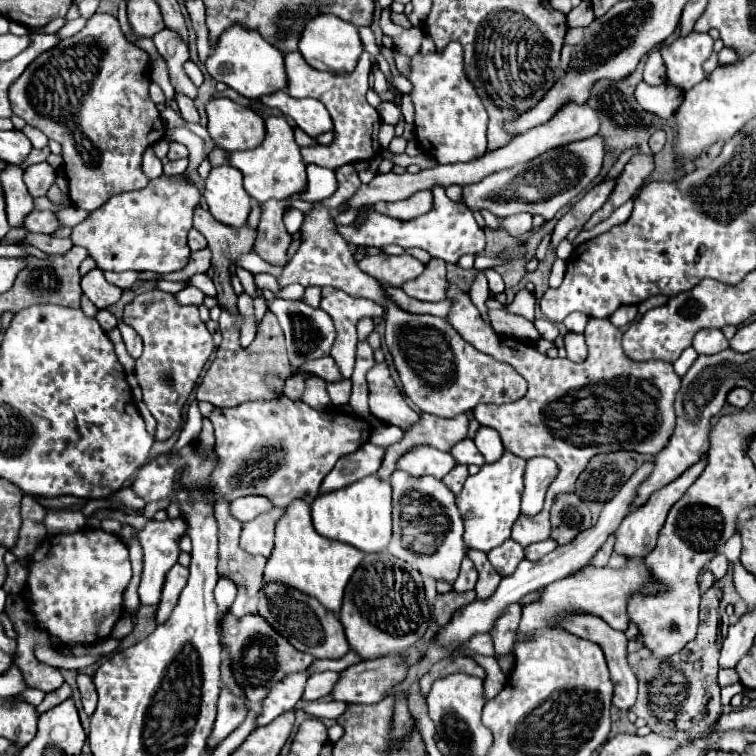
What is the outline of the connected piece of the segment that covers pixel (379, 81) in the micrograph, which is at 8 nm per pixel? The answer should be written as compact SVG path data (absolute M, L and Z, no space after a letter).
M376 64L372 66L372 74L374 74L374 88L376 88L376 92L380 94L380 98L382 98L382 100L394 100L394 96L388 92L386 78L384 78L382 70L380 70Z

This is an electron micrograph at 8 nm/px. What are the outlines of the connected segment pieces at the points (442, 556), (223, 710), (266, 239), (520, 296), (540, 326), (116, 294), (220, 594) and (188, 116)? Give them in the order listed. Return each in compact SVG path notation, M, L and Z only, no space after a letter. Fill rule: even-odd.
M396 470L390 476L392 484L392 542L388 552L400 560L406 560L422 574L434 576L436 580L448 580L450 584L458 576L460 560L466 554L464 548L464 524L458 516L454 494L432 476L414 478L402 470Z
M228 690L220 692L218 716L216 716L216 724L210 734L208 746L218 746L246 718L246 712L248 712L246 704L248 704L246 698L236 698Z
M268 200L260 204L260 222L258 222L258 236L254 250L256 254L266 260L268 264L284 266L286 264L286 248L290 246L292 236L286 232L282 224L282 214L287 208L297 208L303 213L312 210L313 204L305 201Z
M522 288L522 290L516 292L514 302L506 304L504 310L510 312L510 314L520 314L520 316L524 316L528 320L534 320L534 306L536 306L534 294L528 288Z
M534 320L534 326L536 326L536 330L540 332L542 338L546 338L546 340L556 340L558 328L556 328L556 324L552 324L550 320Z
M94 268L82 278L82 290L84 294L98 306L98 308L108 308L114 302L118 302L122 290L110 282L106 282L102 270Z
M220 576L218 584L216 584L216 602L218 602L218 608L220 608L218 610L220 616L222 616L224 610L228 610L232 606L234 598L236 598L236 584L232 584L230 578Z
M176 92L176 94L174 94L174 100L178 102L178 106L180 106L180 116L182 116L184 120L188 120L188 122L198 122L198 112L196 112L192 100L190 100L186 94Z

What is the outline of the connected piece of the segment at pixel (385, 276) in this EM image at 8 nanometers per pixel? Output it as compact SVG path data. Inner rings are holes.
M388 254L368 256L368 258L362 258L358 262L358 266L368 276L372 276L372 278L388 284L388 286L394 286L394 288L400 288L404 282L410 282L410 280L418 278L424 270L424 264L418 262L410 254L402 254L402 256L388 256Z

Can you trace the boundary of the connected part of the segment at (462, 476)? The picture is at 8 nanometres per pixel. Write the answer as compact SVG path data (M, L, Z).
M456 464L456 466L442 478L442 482L458 496L458 492L460 492L460 488L462 488L462 484L464 484L466 478L468 478L468 468L466 468L464 464Z

